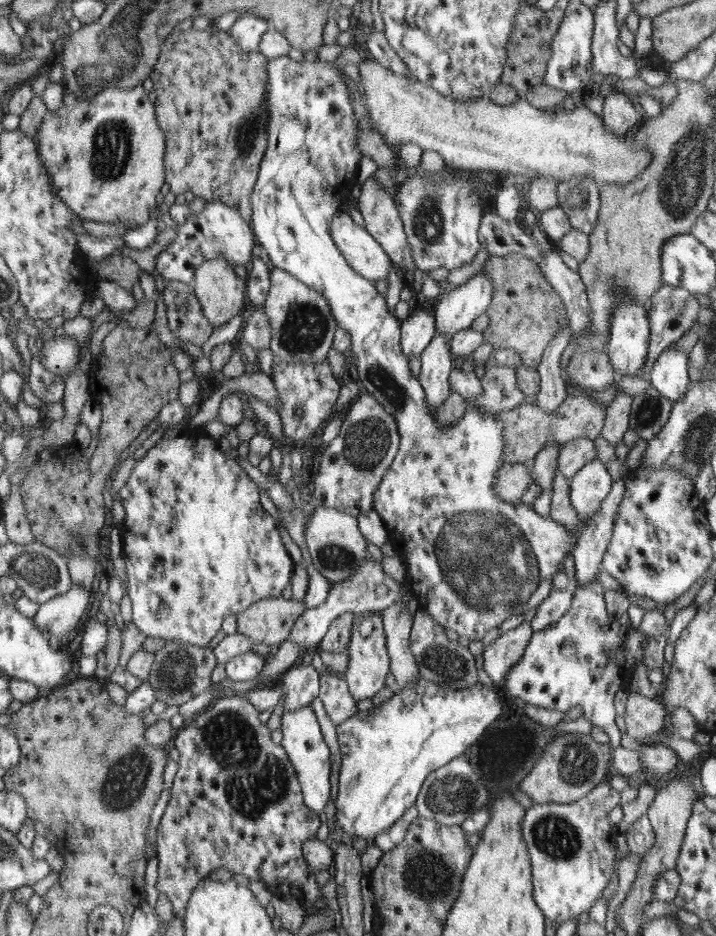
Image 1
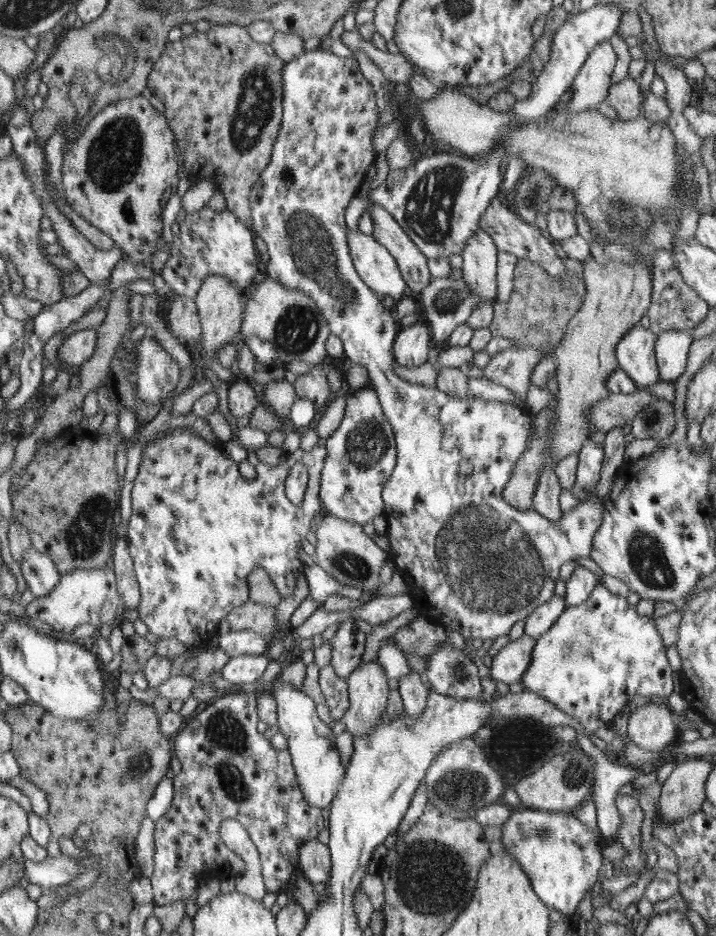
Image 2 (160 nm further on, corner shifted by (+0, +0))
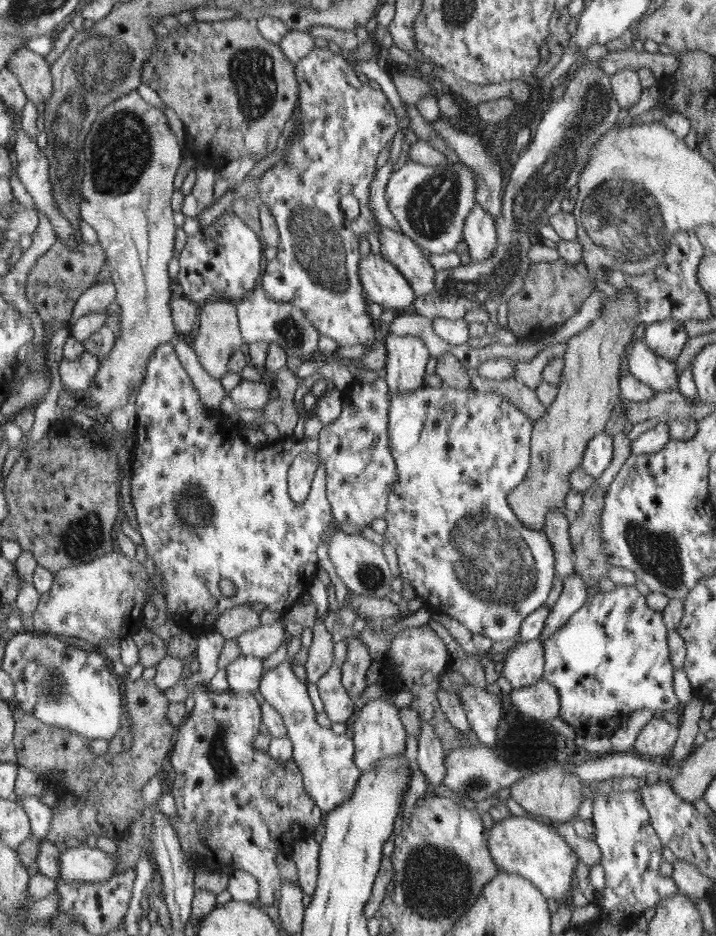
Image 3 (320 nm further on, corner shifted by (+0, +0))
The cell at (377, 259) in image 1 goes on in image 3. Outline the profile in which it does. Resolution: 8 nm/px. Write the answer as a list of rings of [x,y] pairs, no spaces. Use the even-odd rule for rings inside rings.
[[[370,252],[361,263],[361,280],[367,300],[384,309],[402,314],[414,302],[413,287],[404,274],[386,258]]]

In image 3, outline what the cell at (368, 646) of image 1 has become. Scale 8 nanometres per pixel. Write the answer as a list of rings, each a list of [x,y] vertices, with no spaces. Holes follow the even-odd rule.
[[[382,698],[370,699],[364,708],[357,714],[352,725],[354,732],[354,745],[357,746],[357,753],[354,761],[361,773],[370,773],[375,770],[378,761],[386,757],[396,757],[406,751],[406,735],[404,726],[401,722],[399,710]]]

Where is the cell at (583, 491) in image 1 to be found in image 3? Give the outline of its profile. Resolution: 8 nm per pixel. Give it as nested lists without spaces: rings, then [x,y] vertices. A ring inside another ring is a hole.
[[[605,431],[590,439],[583,454],[581,467],[587,475],[595,479],[600,476],[613,457],[613,436]]]

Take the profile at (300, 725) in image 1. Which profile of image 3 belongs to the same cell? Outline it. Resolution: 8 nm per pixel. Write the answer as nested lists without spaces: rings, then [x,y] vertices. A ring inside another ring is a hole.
[[[288,662],[266,671],[259,687],[265,702],[274,706],[282,716],[287,737],[292,742],[293,760],[301,770],[306,793],[317,803],[318,808],[326,812],[333,811],[354,795],[358,780],[361,779],[361,770],[353,760],[355,745],[350,742],[350,738],[345,734],[338,736],[330,728],[316,724],[316,712],[306,690],[306,684],[294,676]]]

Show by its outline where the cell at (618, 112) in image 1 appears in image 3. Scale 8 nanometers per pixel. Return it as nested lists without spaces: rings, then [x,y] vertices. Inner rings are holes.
[[[623,68],[610,76],[612,96],[621,109],[628,110],[636,104],[644,88],[638,79],[638,70]]]

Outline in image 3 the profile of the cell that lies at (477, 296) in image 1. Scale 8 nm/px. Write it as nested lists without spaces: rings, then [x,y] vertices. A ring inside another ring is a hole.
[[[478,201],[465,218],[463,240],[472,262],[488,260],[498,246],[495,220]]]

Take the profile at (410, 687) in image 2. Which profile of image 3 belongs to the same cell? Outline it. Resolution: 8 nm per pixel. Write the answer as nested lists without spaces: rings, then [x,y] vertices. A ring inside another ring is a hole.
[[[420,719],[420,737],[418,738],[418,752],[414,752],[418,768],[424,773],[428,784],[433,787],[442,786],[446,767],[444,764],[444,749],[442,741],[434,733],[434,728]]]

